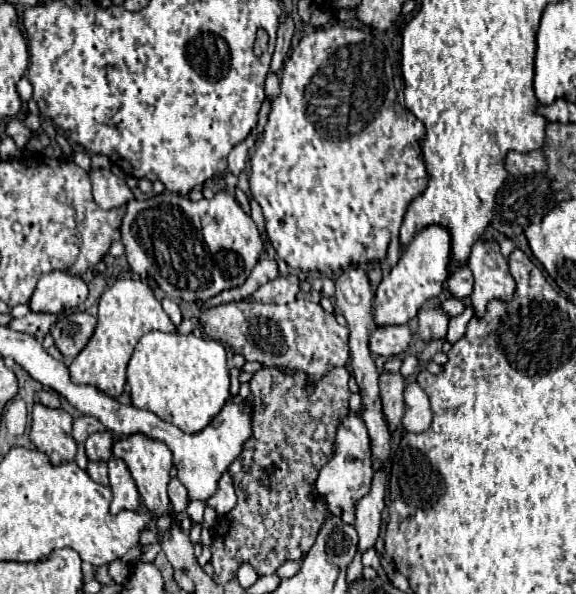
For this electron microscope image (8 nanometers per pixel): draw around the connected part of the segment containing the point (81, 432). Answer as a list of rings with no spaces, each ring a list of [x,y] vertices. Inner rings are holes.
[[[81,415],[81,417],[75,419],[75,423],[73,423],[73,439],[75,439],[77,443],[85,443],[85,439],[87,439],[91,433],[97,433],[97,431],[105,431],[105,427],[103,427],[95,417]]]

